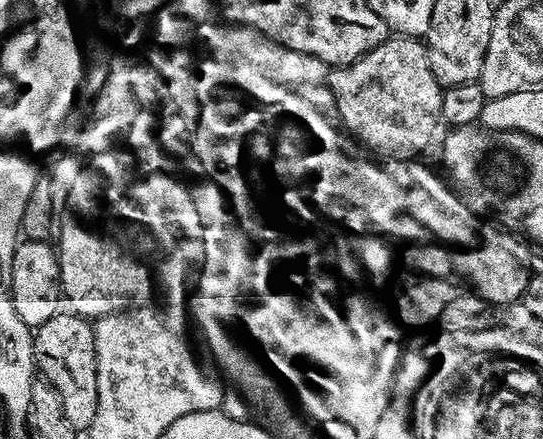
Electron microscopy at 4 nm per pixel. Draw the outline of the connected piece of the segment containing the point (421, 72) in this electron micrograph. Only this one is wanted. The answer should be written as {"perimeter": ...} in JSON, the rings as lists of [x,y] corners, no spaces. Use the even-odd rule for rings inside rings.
{"perimeter":[[[392,35],[368,55],[328,73],[328,93],[342,116],[341,124],[386,159],[410,159],[429,147],[442,121],[442,91],[430,70],[426,46],[416,37]]]}

